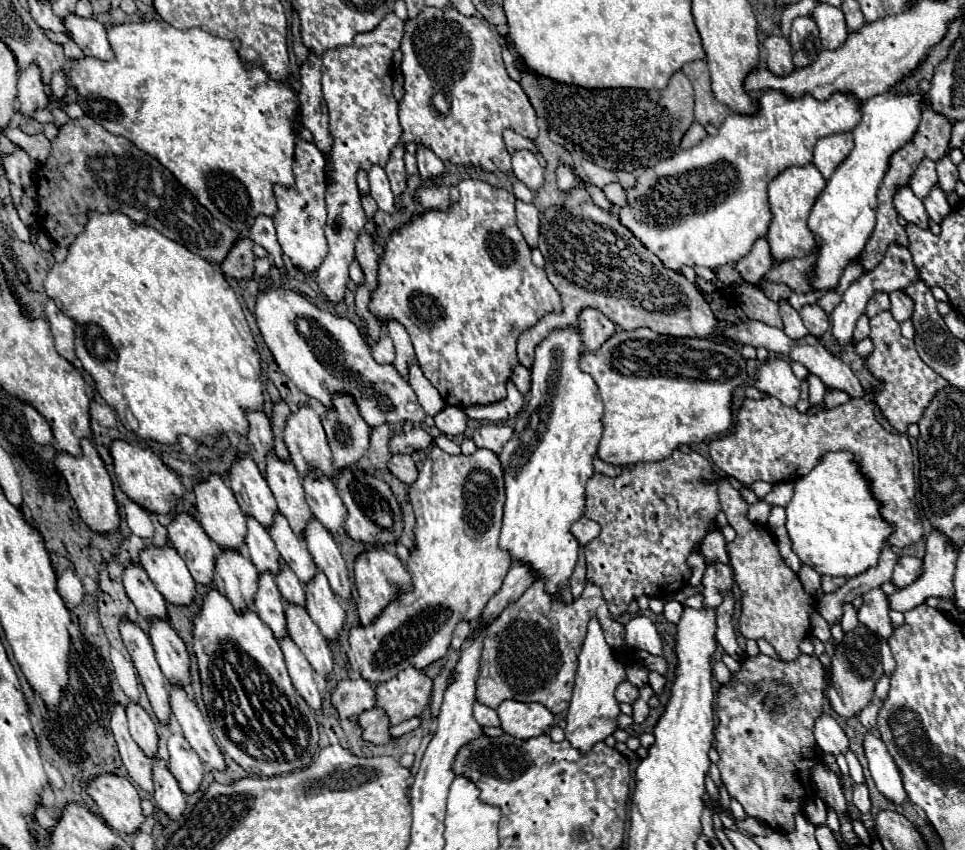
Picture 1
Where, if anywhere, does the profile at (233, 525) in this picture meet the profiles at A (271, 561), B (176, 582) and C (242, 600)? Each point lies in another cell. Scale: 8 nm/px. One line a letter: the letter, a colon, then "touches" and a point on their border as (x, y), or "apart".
A: touches (246, 531)
B: apart
C: touches (230, 548)

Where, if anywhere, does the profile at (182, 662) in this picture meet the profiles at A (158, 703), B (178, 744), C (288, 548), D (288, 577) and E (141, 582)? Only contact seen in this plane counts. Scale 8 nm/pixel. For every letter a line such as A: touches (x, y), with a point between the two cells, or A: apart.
A: touches (157, 660)
B: apart
C: apart
D: apart
E: touches (158, 616)

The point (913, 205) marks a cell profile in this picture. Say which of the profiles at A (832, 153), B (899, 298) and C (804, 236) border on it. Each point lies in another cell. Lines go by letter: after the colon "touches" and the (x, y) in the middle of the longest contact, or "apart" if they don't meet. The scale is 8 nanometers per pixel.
A: apart
B: apart
C: apart

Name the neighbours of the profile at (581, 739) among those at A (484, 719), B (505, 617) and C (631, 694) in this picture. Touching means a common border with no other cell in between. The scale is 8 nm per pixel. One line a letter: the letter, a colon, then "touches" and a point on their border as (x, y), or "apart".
A: apart
B: touches (580, 652)
C: touches (616, 688)

